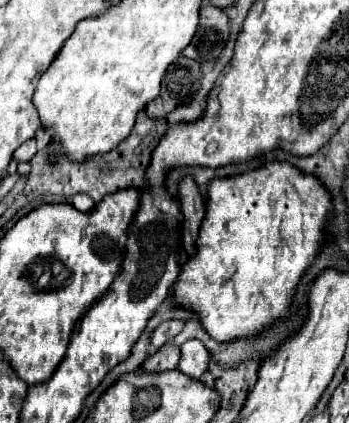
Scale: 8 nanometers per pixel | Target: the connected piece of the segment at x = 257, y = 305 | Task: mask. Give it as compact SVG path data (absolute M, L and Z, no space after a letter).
M270 164L236 178L216 178L208 186L206 218L196 240L198 254L188 258L174 284L174 302L198 312L206 332L218 342L248 338L286 316L296 284L310 266L324 240L324 222L330 194L314 176L302 174L290 164Z

